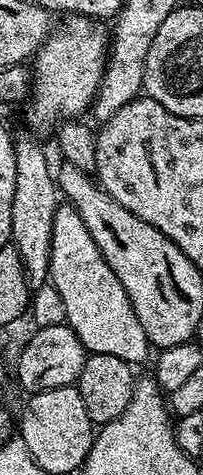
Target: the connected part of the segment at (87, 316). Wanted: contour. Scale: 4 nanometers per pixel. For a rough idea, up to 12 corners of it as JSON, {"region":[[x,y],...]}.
{"region":[[77,209],[53,217],[49,282],[88,353],[149,344]]}

